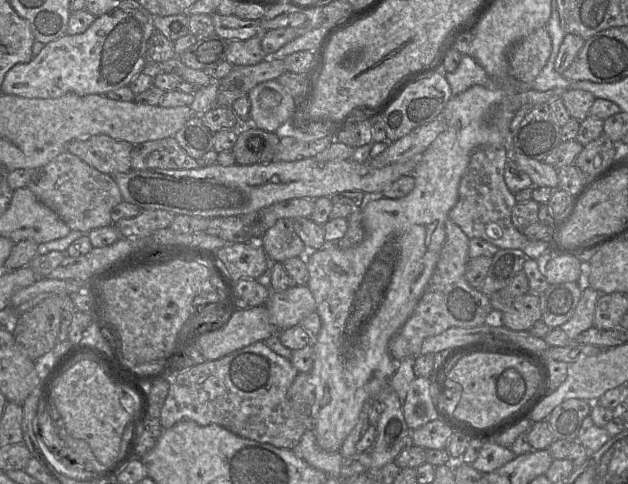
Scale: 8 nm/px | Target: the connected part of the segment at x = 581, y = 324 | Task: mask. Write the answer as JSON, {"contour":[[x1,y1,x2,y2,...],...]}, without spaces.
{"contour":[[584,286,580,301,572,318,560,328,574,341,583,331,594,326,594,315,601,293,590,286]]}

